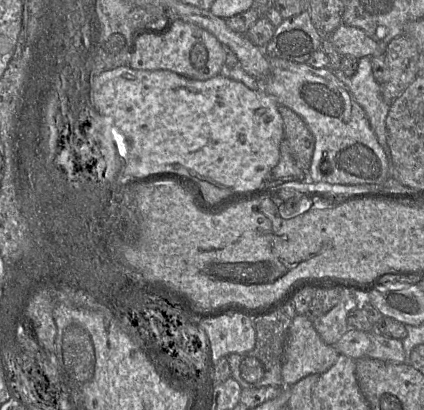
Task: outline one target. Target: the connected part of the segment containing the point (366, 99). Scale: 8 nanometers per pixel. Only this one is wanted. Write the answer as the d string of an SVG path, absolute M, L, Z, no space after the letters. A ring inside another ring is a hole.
M362 57L358 60L358 68L353 76L346 76L340 69L332 71L346 85L357 103L363 108L370 126L387 156L388 178L397 180L397 170L387 142L386 118L390 105L384 101L381 84L373 76L371 57Z

